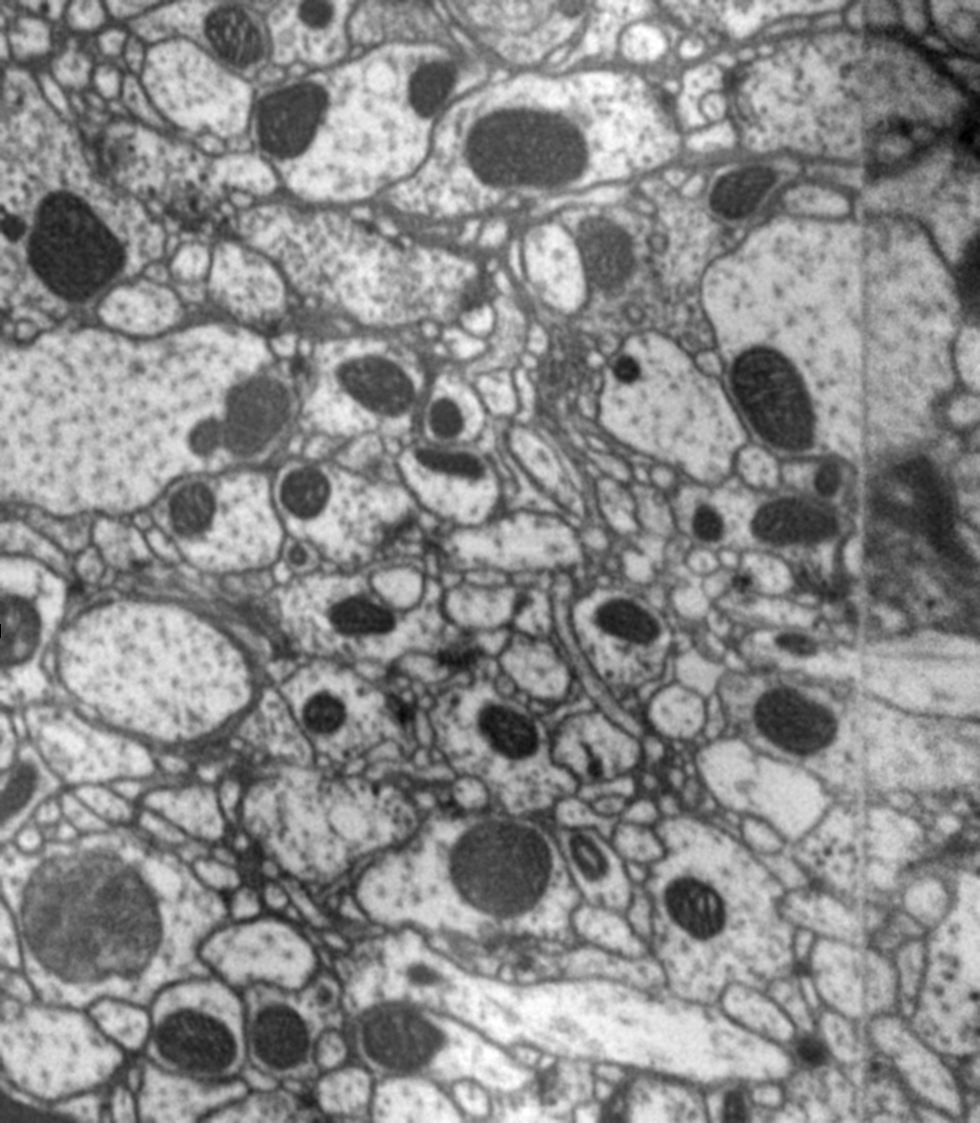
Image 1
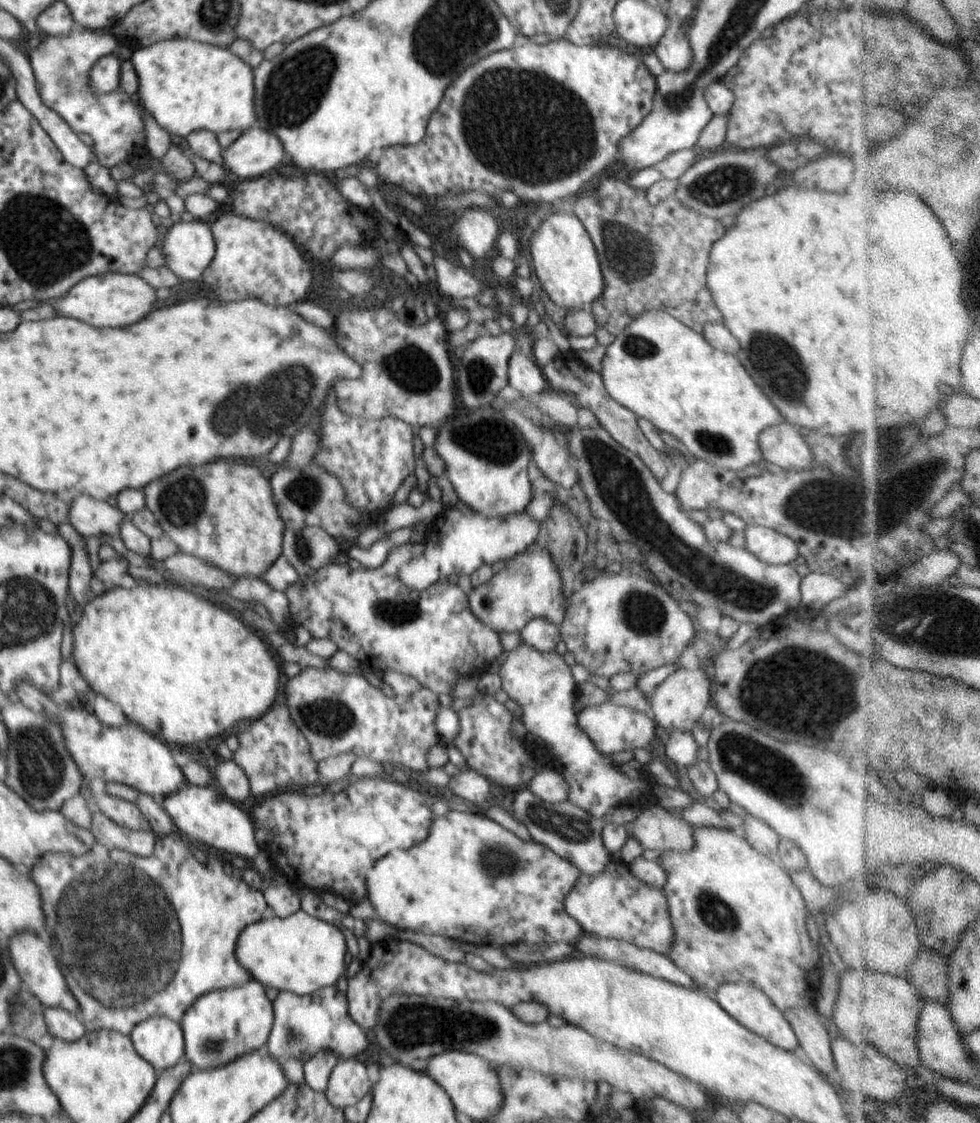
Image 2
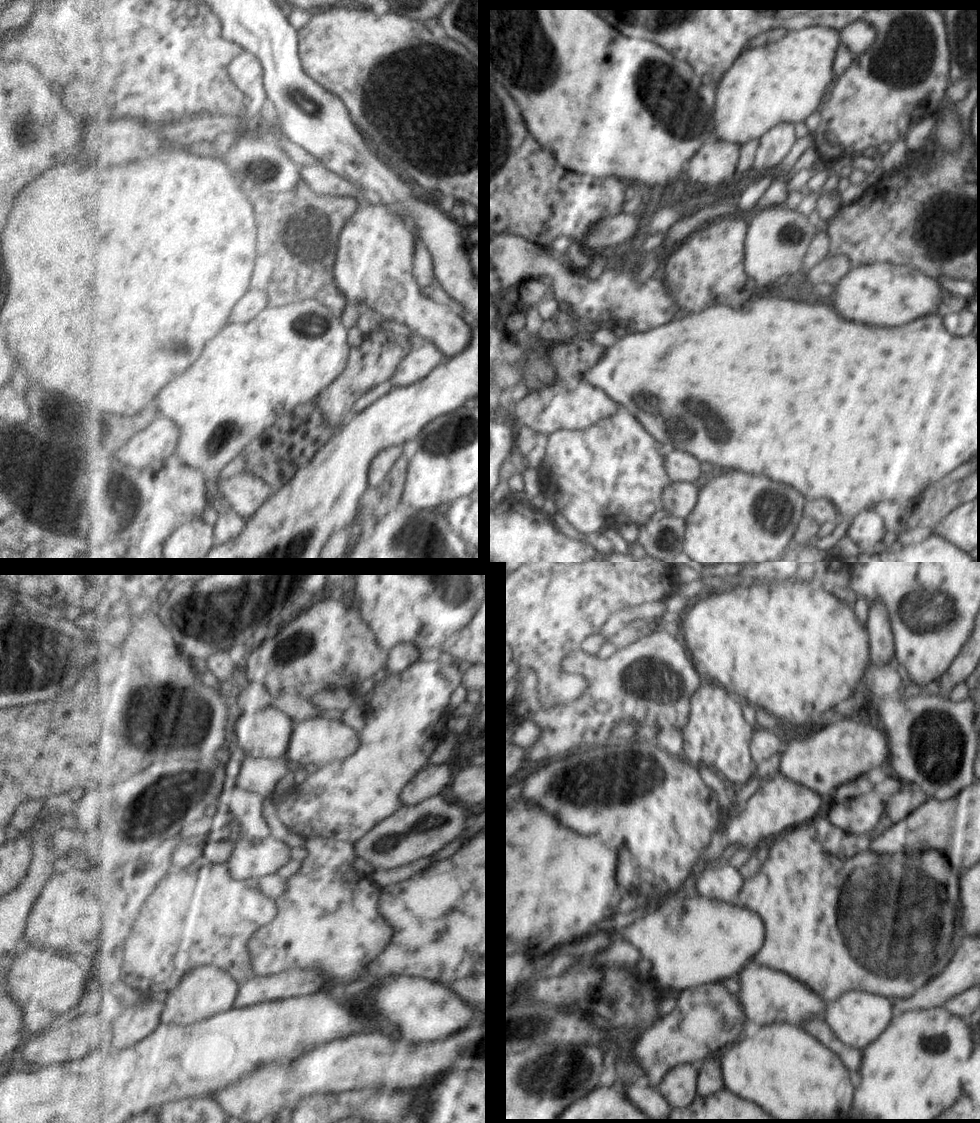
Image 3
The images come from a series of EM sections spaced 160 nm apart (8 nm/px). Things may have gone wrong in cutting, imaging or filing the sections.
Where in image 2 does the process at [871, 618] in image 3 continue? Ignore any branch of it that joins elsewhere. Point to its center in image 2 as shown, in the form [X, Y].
[80, 591]

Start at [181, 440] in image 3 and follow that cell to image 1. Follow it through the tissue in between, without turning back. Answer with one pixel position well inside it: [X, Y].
[654, 401]

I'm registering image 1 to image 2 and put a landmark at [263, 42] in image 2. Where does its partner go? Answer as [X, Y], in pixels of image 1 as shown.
[274, 58]

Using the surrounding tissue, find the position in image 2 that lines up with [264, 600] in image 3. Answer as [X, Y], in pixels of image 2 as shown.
[696, 568]

